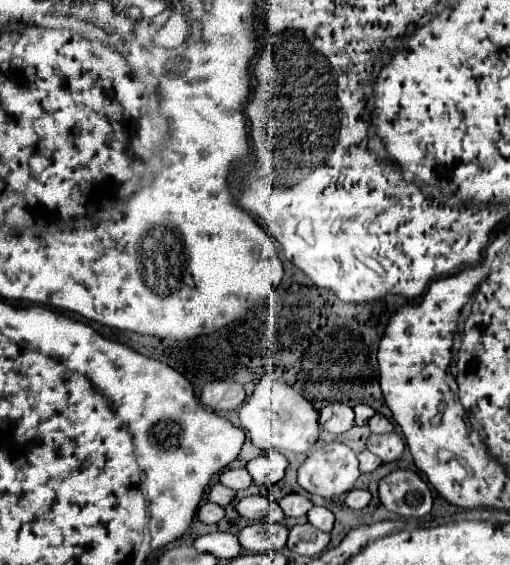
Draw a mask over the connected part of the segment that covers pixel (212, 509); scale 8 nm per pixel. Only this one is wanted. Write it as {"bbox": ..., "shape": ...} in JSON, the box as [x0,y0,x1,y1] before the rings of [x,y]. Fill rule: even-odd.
{"bbox":[198,503,224,523],"shape":[[[206,503],[198,509],[198,519],[202,523],[218,523],[222,517],[224,517],[224,507],[216,503]]]}

